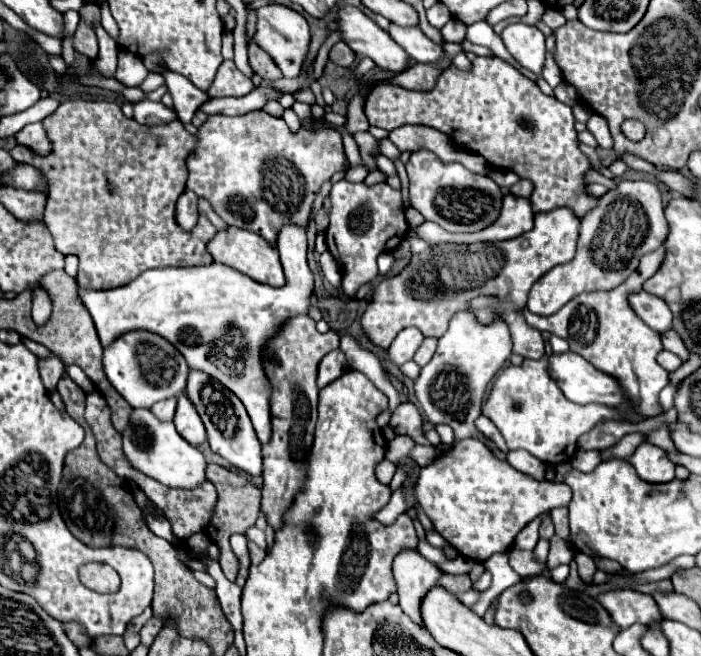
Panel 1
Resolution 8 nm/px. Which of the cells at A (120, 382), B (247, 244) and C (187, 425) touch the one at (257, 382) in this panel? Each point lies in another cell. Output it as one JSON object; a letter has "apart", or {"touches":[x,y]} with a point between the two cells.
{"A":{"touches":[154,333]},"B":{"touches":[255,279]},"C":"apart"}

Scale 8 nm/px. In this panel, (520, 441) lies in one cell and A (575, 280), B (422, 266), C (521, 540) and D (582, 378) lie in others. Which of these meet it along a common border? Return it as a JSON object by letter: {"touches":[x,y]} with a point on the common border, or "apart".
{"A":"apart","B":{"touches":[534,359]},"C":"apart","D":{"touches":[567,397]}}

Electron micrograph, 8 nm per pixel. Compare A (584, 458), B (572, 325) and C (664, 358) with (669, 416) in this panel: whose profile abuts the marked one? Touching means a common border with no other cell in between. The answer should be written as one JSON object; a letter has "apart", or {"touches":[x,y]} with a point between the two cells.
{"A":{"touches":[589,450]},"B":{"touches":[654,416]},"C":"apart"}

